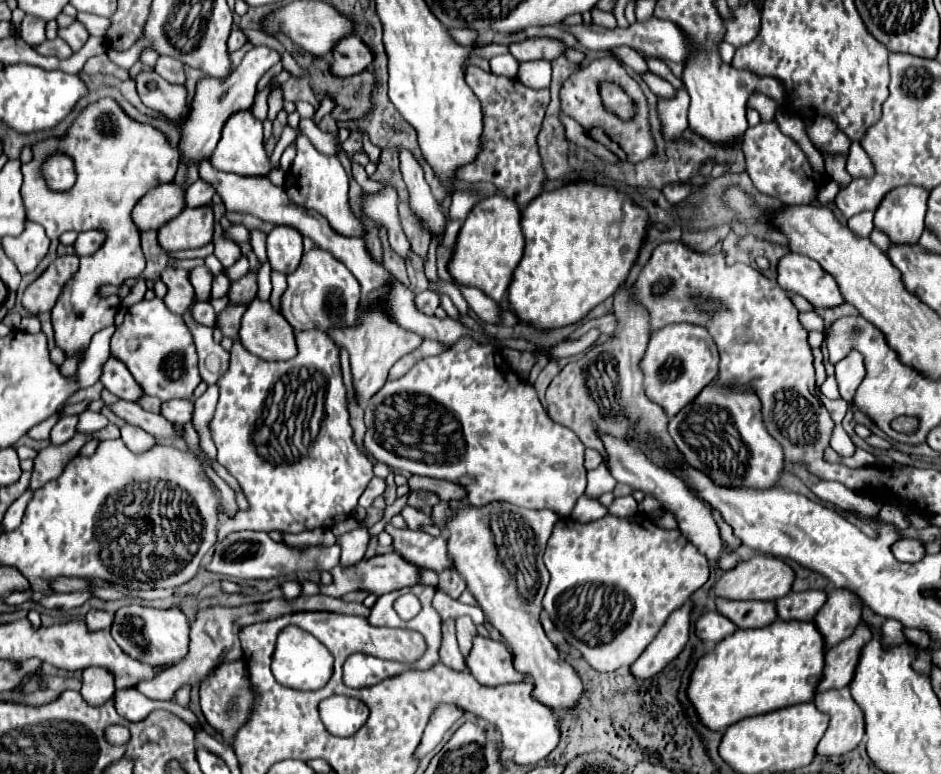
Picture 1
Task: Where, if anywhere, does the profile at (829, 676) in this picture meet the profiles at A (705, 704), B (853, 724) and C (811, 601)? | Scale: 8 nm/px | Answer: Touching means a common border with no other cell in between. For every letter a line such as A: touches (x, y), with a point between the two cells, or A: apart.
A: touches (821, 672)
B: touches (831, 689)
C: apart

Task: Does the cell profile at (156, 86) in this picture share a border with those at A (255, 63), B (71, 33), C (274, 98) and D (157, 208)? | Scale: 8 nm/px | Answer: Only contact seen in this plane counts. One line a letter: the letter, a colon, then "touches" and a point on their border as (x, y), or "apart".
A: touches (186, 111)
B: apart
C: apart
D: apart

